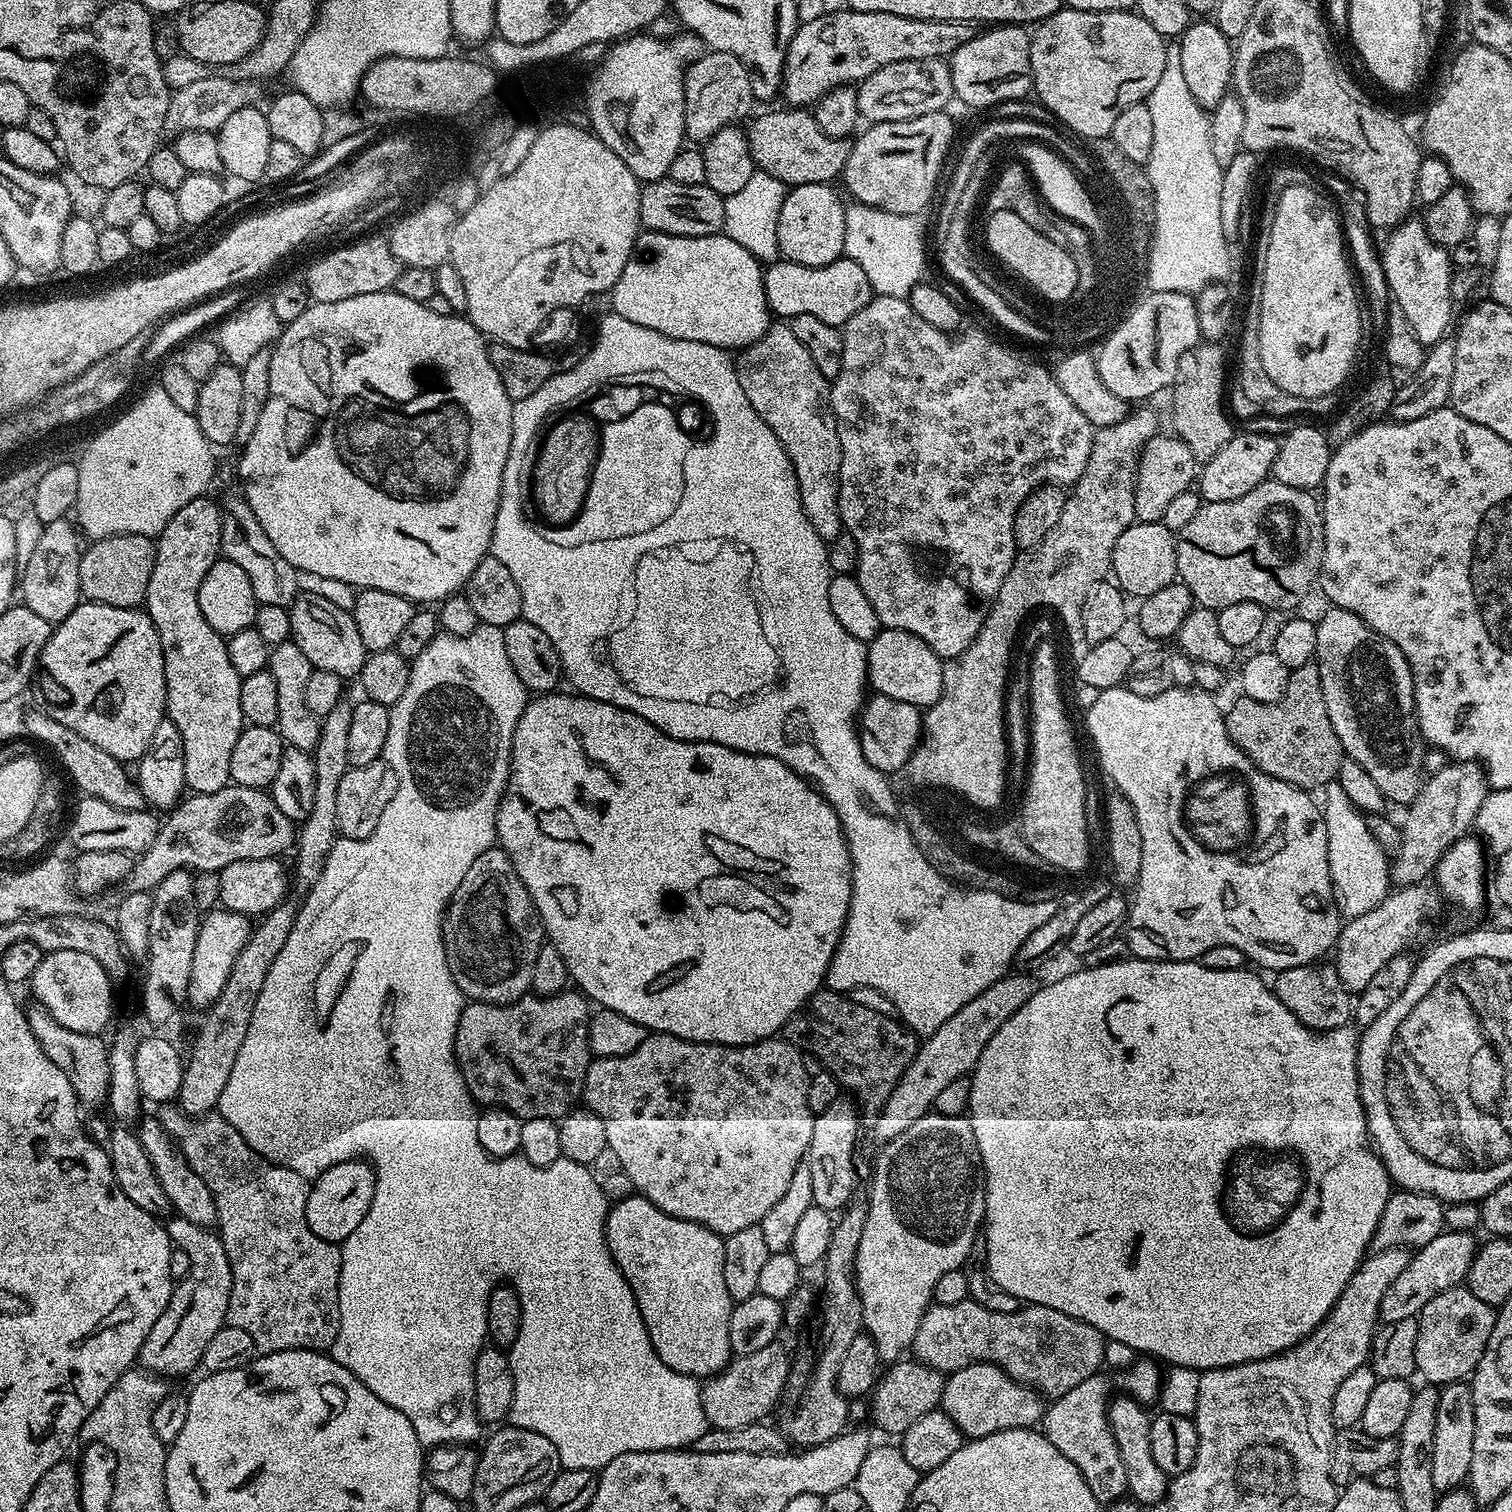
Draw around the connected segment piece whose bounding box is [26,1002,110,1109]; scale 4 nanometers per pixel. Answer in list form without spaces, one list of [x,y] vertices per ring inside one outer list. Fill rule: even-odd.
[[[35,1002],[29,1004],[26,1015],[30,1030],[34,1030],[34,1038],[38,1038],[38,1046],[42,1046],[46,1058],[50,1058],[50,1062],[54,1062],[54,1066],[58,1066],[58,1070],[62,1070],[66,1078],[70,1078],[70,1086],[76,1099],[85,1109],[96,1108],[99,1104],[101,1107],[108,1099],[110,1086],[110,1058],[105,1037],[66,1030],[66,1026],[61,1026],[59,1022],[54,1022],[54,1018],[50,1018],[50,1014],[42,1005]]]

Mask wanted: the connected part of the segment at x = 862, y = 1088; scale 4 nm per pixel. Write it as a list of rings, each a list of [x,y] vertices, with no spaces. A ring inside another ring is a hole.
[[[831,990],[816,992],[798,1012],[785,1022],[782,1036],[788,1043],[799,1046],[805,1053],[813,1052],[820,1059],[819,1067],[825,1072],[834,1074],[834,1078],[845,1093],[853,1092],[853,1094],[848,1094],[854,1097],[855,1103],[861,1109],[869,1108],[869,1113],[875,1114],[884,1107],[894,1086],[902,1078],[902,1074],[908,1069],[912,1059],[916,1057],[918,1037],[899,1019],[891,1015],[888,1017],[886,1013],[879,1012],[878,1009],[871,1008],[868,1004],[859,1004],[858,1001],[852,999],[856,998]]]

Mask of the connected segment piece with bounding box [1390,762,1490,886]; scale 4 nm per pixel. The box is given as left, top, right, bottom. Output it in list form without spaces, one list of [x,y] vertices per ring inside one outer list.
[[[1450,762],[1438,770],[1438,774],[1427,777],[1415,800],[1407,805],[1408,817],[1402,820],[1400,849],[1394,853],[1390,864],[1391,883],[1407,886],[1427,881],[1446,849],[1469,835],[1476,822],[1478,806],[1482,806],[1489,791],[1486,773],[1475,762]]]

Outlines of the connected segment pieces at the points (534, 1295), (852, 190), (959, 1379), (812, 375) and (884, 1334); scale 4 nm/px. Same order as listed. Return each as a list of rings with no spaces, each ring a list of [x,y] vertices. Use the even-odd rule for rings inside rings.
[[[481,624],[479,628],[474,629],[473,632],[465,636],[437,634],[429,642],[429,645],[411,661],[410,682],[406,682],[406,690],[402,693],[402,698],[398,698],[398,702],[391,705],[390,708],[390,730],[386,730],[386,746],[384,747],[384,755],[382,757],[384,763],[390,765],[398,778],[398,787],[396,787],[394,798],[390,798],[386,810],[382,810],[382,818],[378,818],[378,826],[374,826],[374,834],[370,834],[365,840],[341,839],[332,845],[330,854],[322,866],[322,874],[318,874],[318,878],[312,883],[312,887],[308,889],[306,895],[301,899],[305,900],[302,902],[299,901],[296,909],[296,917],[294,918],[294,926],[290,926],[290,938],[286,938],[286,946],[282,946],[282,950],[278,950],[278,958],[274,958],[274,962],[270,966],[270,974],[266,974],[266,983],[262,985],[262,994],[258,994],[258,1002],[254,1002],[254,1018],[250,1018],[250,1030],[246,1030],[246,1038],[242,1041],[242,1050],[238,1050],[238,1058],[234,1058],[234,1070],[230,1070],[230,1082],[226,1082],[226,1090],[222,1090],[218,1112],[219,1115],[226,1118],[226,1122],[230,1122],[230,1126],[234,1126],[234,1130],[238,1130],[238,1134],[242,1134],[242,1138],[246,1138],[246,1142],[255,1152],[265,1156],[271,1164],[281,1164],[303,1176],[315,1178],[326,1170],[330,1170],[330,1166],[338,1166],[338,1162],[361,1158],[367,1160],[371,1164],[372,1169],[376,1171],[376,1193],[374,1194],[374,1202],[370,1202],[368,1219],[364,1220],[362,1226],[358,1226],[358,1230],[354,1230],[354,1234],[350,1234],[350,1238],[346,1238],[344,1243],[340,1245],[340,1285],[338,1286],[340,1329],[338,1330],[338,1338],[334,1341],[330,1349],[330,1354],[333,1358],[342,1366],[346,1366],[346,1370],[350,1370],[350,1374],[354,1374],[354,1378],[358,1378],[358,1382],[362,1382],[362,1386],[366,1386],[366,1390],[374,1390],[374,1394],[378,1394],[378,1398],[382,1398],[382,1402],[386,1402],[386,1406],[394,1406],[394,1410],[402,1410],[402,1414],[406,1414],[406,1418],[416,1416],[416,1424],[420,1424],[420,1428],[414,1428],[414,1434],[418,1434],[420,1440],[441,1440],[444,1444],[444,1428],[448,1428],[448,1420],[452,1420],[452,1416],[456,1416],[456,1412],[464,1412],[464,1404],[460,1404],[460,1396],[468,1396],[468,1388],[474,1390],[476,1355],[478,1355],[481,1348],[485,1347],[488,1334],[488,1299],[498,1285],[502,1282],[507,1282],[512,1285],[512,1288],[520,1299],[520,1326],[518,1334],[518,1338],[520,1339],[520,1348],[518,1348],[520,1350],[518,1352],[520,1354],[520,1368],[516,1368],[516,1373],[514,1373],[515,1392],[514,1402],[511,1403],[511,1410],[508,1415],[509,1423],[513,1427],[534,1430],[535,1433],[542,1434],[544,1438],[548,1438],[558,1450],[560,1465],[563,1469],[590,1469],[596,1472],[603,1468],[605,1464],[609,1464],[614,1458],[618,1458],[618,1454],[671,1452],[673,1450],[687,1449],[689,1446],[695,1445],[692,1444],[695,1440],[703,1438],[704,1431],[709,1431],[710,1425],[706,1414],[702,1410],[701,1381],[697,1377],[684,1376],[680,1372],[673,1370],[670,1366],[666,1366],[666,1362],[662,1362],[662,1358],[658,1358],[658,1354],[650,1342],[650,1334],[642,1322],[642,1314],[638,1310],[638,1302],[634,1298],[634,1294],[630,1290],[630,1286],[626,1282],[622,1270],[618,1270],[618,1266],[608,1249],[604,1227],[606,1226],[606,1218],[608,1217],[610,1199],[608,1200],[607,1194],[600,1189],[600,1184],[596,1181],[595,1174],[592,1173],[593,1169],[589,1165],[579,1164],[573,1160],[563,1158],[556,1160],[545,1168],[536,1168],[534,1162],[530,1162],[525,1156],[519,1154],[507,1156],[506,1158],[498,1158],[497,1156],[486,1154],[486,1150],[482,1150],[482,1146],[478,1142],[478,1118],[480,1117],[478,1105],[473,1100],[456,1061],[458,1018],[464,1009],[466,997],[464,991],[458,986],[458,982],[454,982],[454,978],[450,974],[450,966],[446,962],[443,930],[444,910],[448,907],[448,899],[452,897],[454,890],[458,890],[458,882],[462,882],[462,877],[466,875],[466,870],[470,870],[471,864],[477,860],[478,854],[486,854],[486,850],[497,843],[496,815],[498,814],[500,799],[505,795],[504,788],[508,784],[510,762],[513,757],[512,739],[514,738],[514,726],[518,726],[518,718],[524,716],[524,707],[528,704],[529,699],[530,693],[527,688],[522,686],[522,678],[518,678],[518,674],[514,674],[514,666],[510,666],[510,657],[506,654],[506,642],[504,641],[504,630],[502,628],[495,628],[489,624]],[[452,1400],[456,1400],[456,1412],[448,1412],[448,1408],[452,1408]]]
[[[941,110],[918,118],[906,118],[902,122],[882,122],[865,127],[865,132],[861,131],[851,141],[850,158],[846,158],[842,173],[851,199],[890,214],[914,216],[923,213],[932,195],[933,200],[937,195],[936,183],[940,180],[940,171],[956,132],[948,114]]]
[[[983,1362],[968,1364],[945,1379],[940,1408],[968,1438],[989,1436],[1004,1429],[1035,1427],[1046,1410],[1035,1389],[1009,1378],[997,1364]]]
[[[776,322],[769,327],[758,342],[749,344],[735,357],[738,382],[742,382],[742,390],[746,390],[746,398],[750,398],[750,406],[774,430],[778,442],[786,450],[790,462],[794,466],[794,474],[798,478],[798,490],[802,498],[802,510],[806,510],[806,518],[810,518],[810,526],[818,533],[818,538],[831,542],[838,538],[842,530],[840,522],[840,507],[838,494],[840,493],[840,467],[842,466],[842,446],[838,442],[836,419],[832,413],[830,403],[830,381],[814,366],[814,358],[794,338],[794,330],[787,323]]]
[[[935,1110],[929,1111],[927,1116],[918,1118],[918,1122],[914,1122],[914,1126],[910,1126],[910,1130],[898,1134],[898,1138],[887,1141],[881,1148],[884,1149],[881,1150],[880,1157],[876,1160],[876,1173],[872,1176],[872,1196],[870,1195],[868,1200],[866,1230],[862,1230],[862,1242],[858,1242],[856,1289],[862,1302],[864,1328],[867,1335],[871,1336],[872,1341],[875,1342],[881,1361],[885,1365],[891,1366],[911,1349],[914,1338],[918,1334],[918,1326],[924,1317],[924,1311],[933,1303],[932,1291],[934,1286],[938,1286],[938,1278],[942,1278],[942,1274],[950,1274],[963,1269],[966,1261],[971,1257],[974,1242],[982,1232],[986,1190],[984,1189],[984,1167],[980,1161],[978,1142],[974,1138],[974,1126],[968,1120],[967,1115],[947,1116]]]

